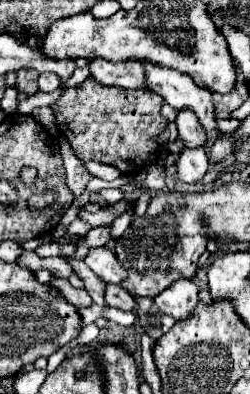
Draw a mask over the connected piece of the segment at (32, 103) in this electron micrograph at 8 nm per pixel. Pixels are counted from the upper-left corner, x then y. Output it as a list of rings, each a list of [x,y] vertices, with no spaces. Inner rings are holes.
[[[57,89],[57,91],[53,91],[53,93],[37,91],[35,95],[29,95],[25,101],[21,101],[21,103],[19,103],[19,113],[33,113],[33,109],[37,109],[37,107],[53,105],[53,103],[59,99],[59,95],[61,95],[61,93],[63,93],[61,89]]]

